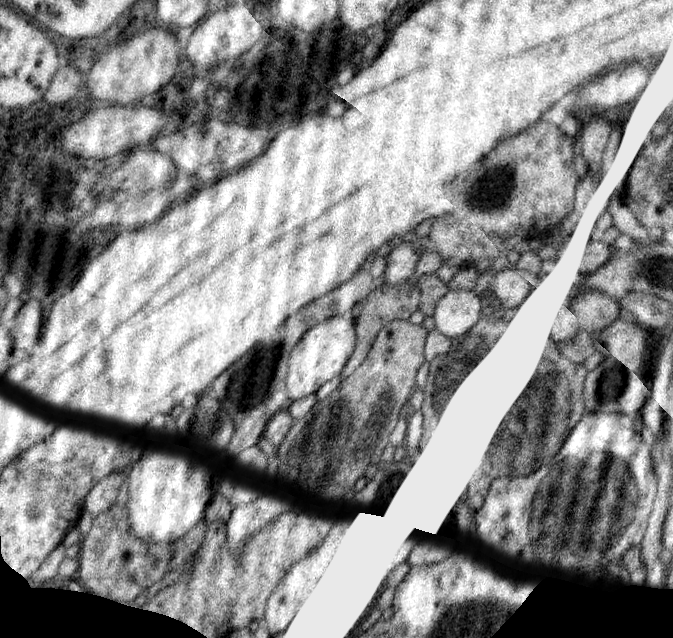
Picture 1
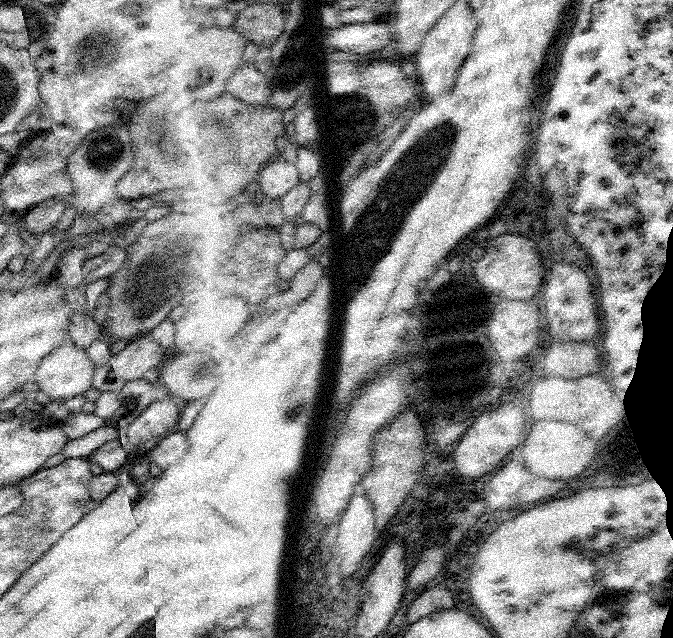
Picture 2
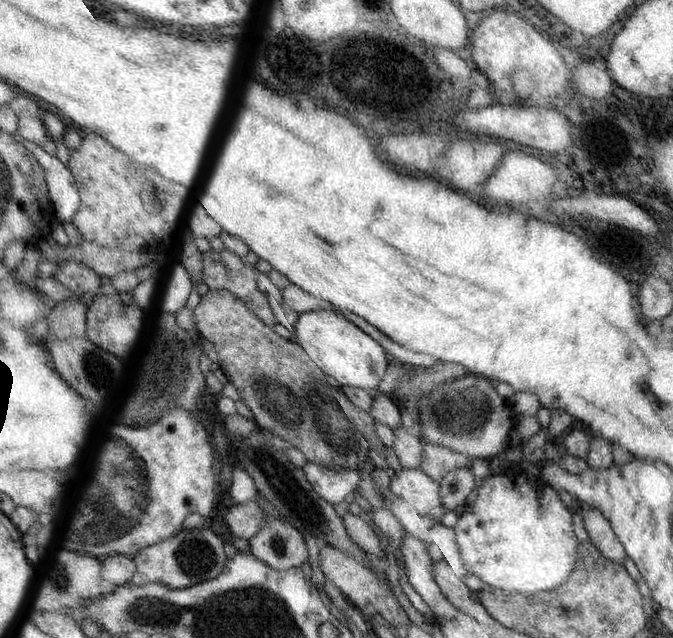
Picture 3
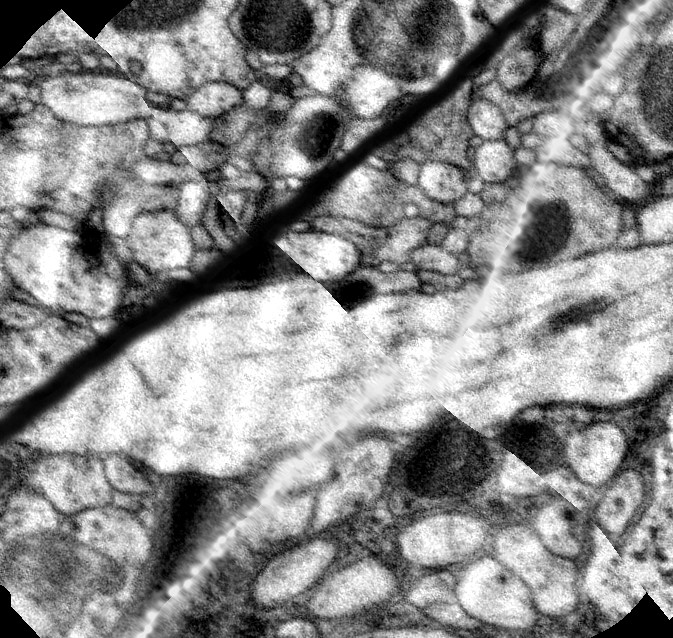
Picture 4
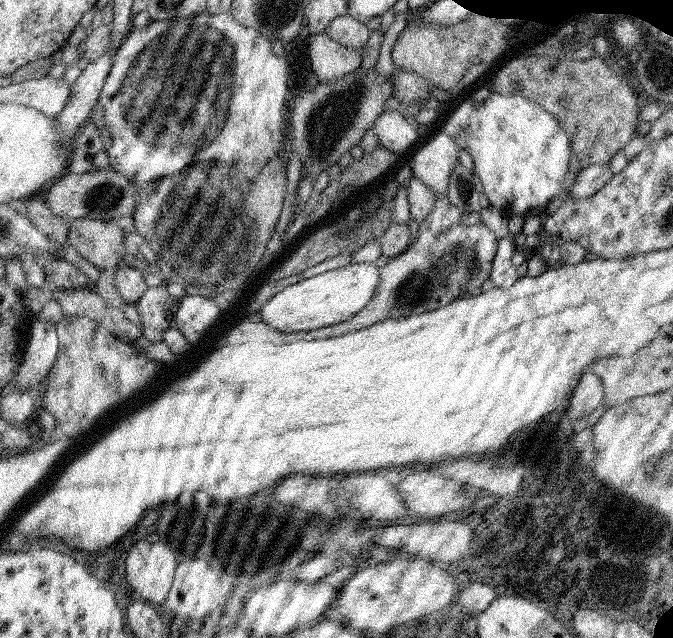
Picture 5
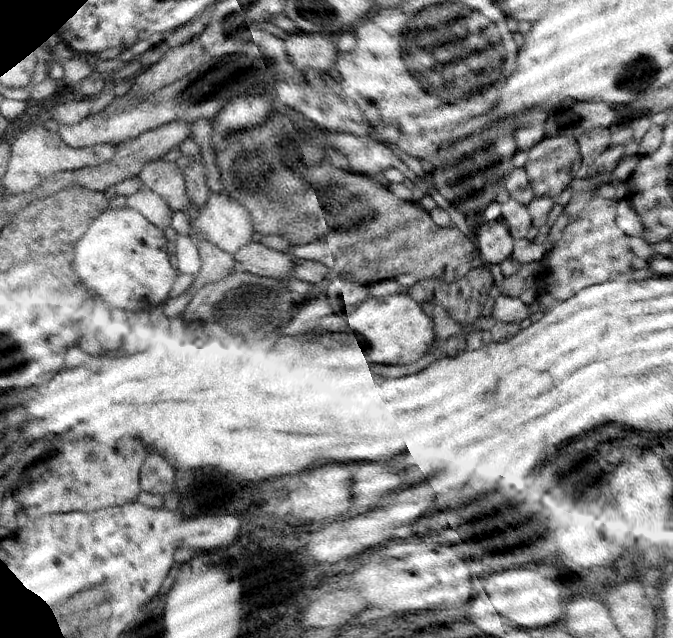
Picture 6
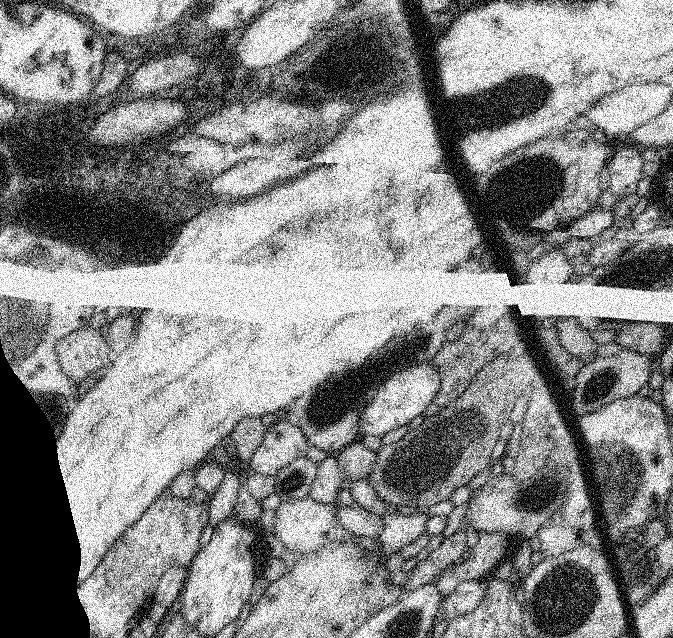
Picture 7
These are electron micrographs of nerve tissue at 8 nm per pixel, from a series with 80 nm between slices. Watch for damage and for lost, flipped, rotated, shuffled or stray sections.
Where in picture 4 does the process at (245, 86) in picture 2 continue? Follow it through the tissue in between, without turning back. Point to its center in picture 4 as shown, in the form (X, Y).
(486, 120)

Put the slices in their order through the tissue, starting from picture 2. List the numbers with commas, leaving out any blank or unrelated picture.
2, 7, 4, 1, 5, 3, 6

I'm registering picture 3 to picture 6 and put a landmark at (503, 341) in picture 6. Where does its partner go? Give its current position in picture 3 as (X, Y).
(239, 236)

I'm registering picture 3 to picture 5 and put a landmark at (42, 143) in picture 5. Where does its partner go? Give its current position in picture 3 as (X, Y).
(36, 428)

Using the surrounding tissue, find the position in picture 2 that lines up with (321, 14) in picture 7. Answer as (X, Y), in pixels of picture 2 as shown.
(504, 410)

